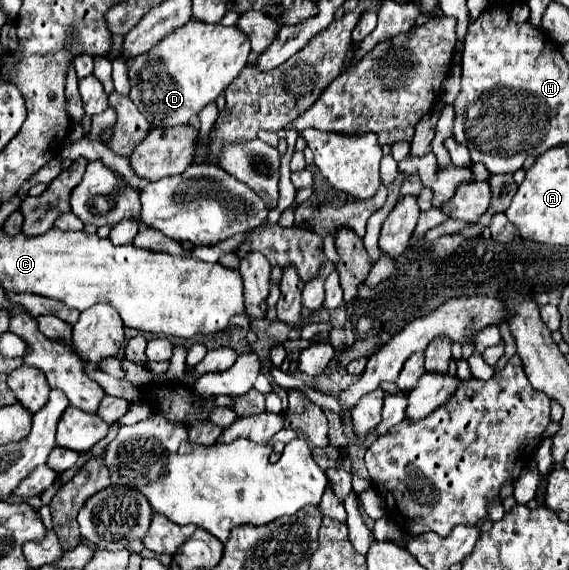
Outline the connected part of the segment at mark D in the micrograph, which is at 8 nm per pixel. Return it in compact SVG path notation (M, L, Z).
M199 19L189 21L183 25L183 29L177 29L171 33L171 37L165 37L155 49L139 55L133 59L131 69L129 69L129 79L131 79L131 101L137 105L137 109L145 115L151 127L177 127L177 125L187 125L195 121L197 113L211 101L215 101L227 85L241 73L241 69L247 65L251 47L247 45L247 37L239 33L235 27L223 27L219 23L203 23Z

